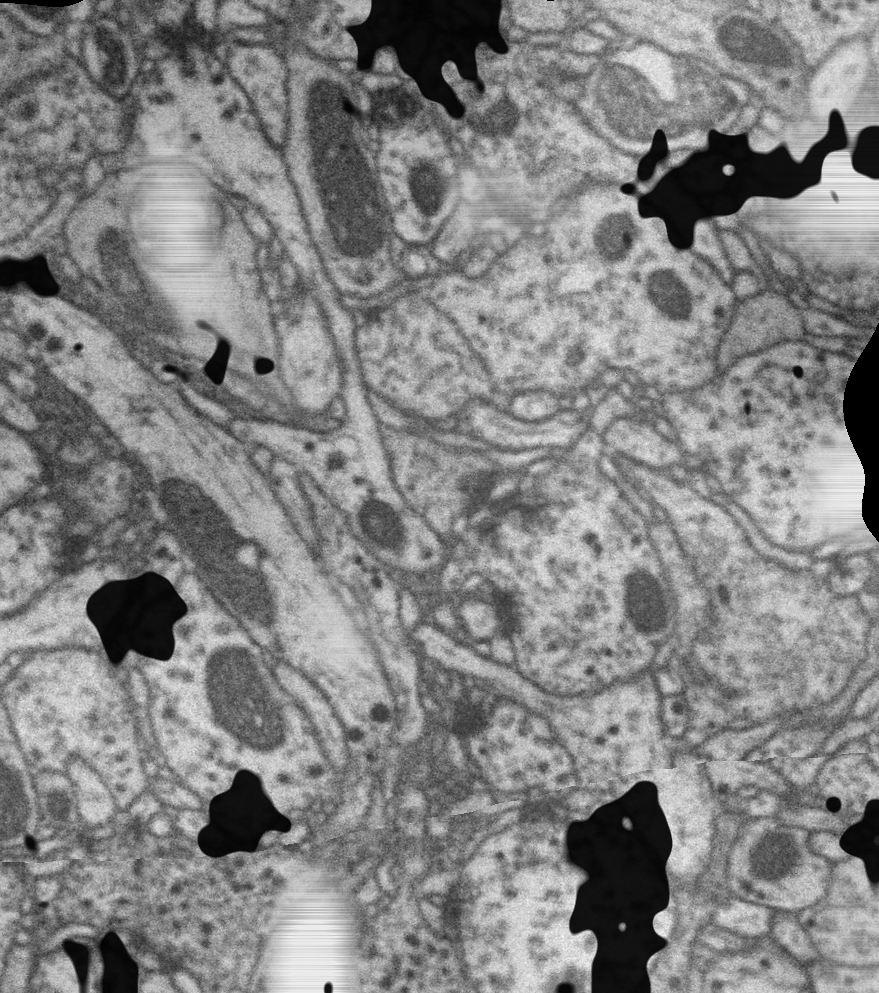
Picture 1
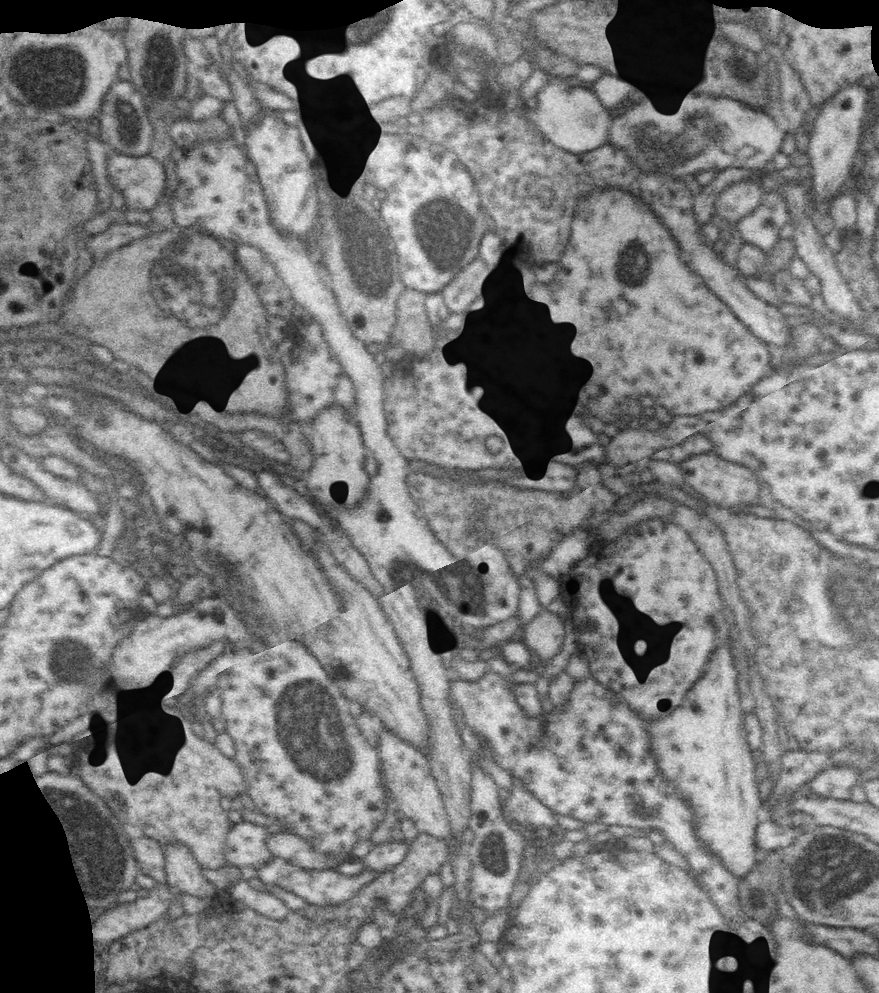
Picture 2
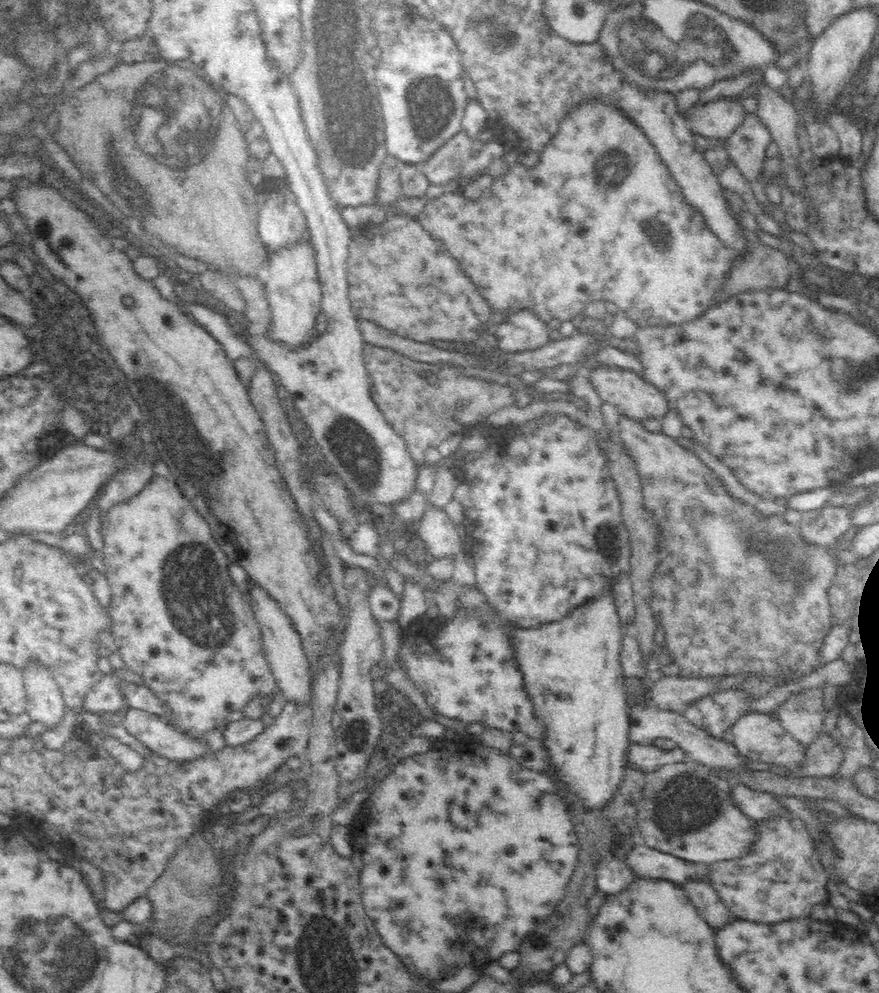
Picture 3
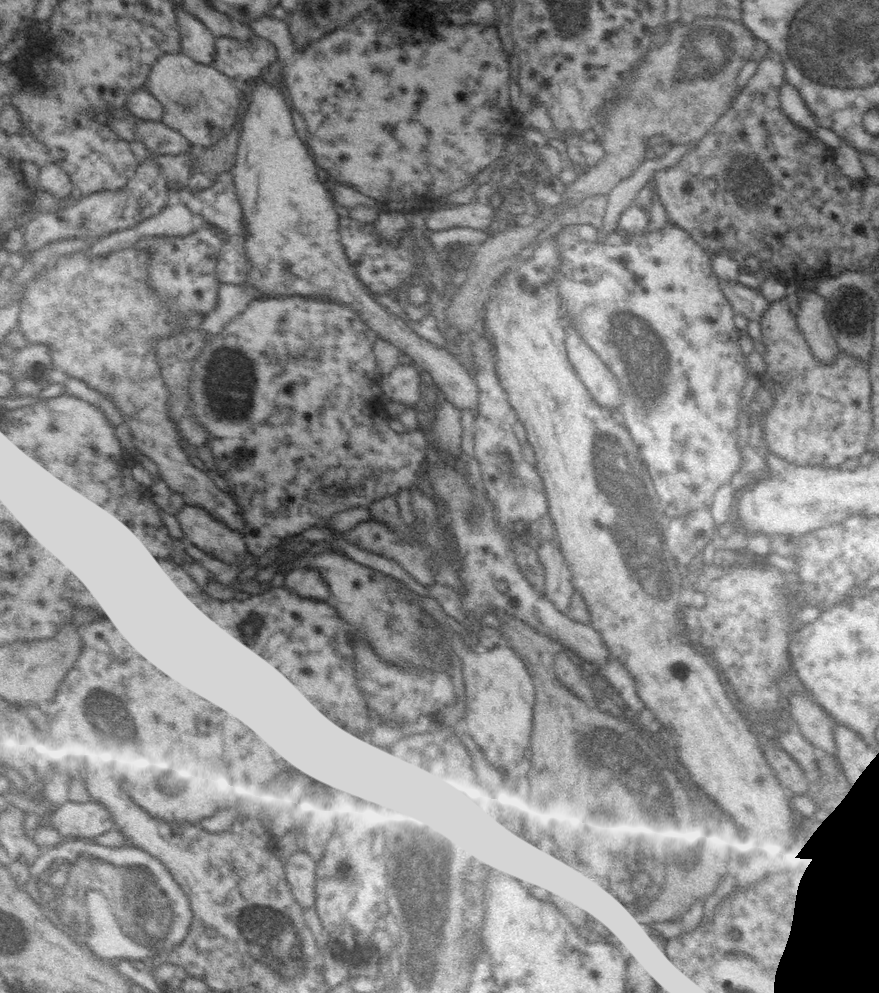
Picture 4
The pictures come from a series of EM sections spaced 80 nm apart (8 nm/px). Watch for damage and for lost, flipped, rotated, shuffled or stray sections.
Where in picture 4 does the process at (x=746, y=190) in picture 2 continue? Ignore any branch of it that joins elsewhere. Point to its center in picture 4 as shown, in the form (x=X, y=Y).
(x=75, y=820)

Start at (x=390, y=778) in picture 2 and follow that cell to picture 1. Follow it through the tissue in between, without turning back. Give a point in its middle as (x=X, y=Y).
(x=313, y=701)

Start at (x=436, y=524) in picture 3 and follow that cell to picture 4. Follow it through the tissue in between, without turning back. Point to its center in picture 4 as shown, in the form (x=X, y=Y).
(x=403, y=385)

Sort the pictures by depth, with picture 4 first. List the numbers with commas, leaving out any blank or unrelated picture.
4, 1, 3, 2

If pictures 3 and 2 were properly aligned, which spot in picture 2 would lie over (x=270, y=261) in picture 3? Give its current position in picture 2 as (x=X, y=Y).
(x=308, y=410)

